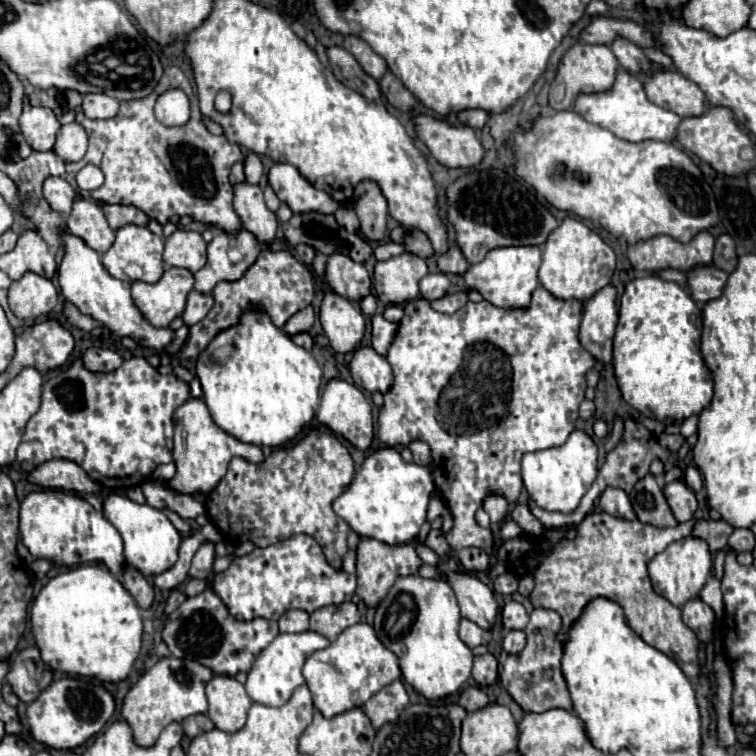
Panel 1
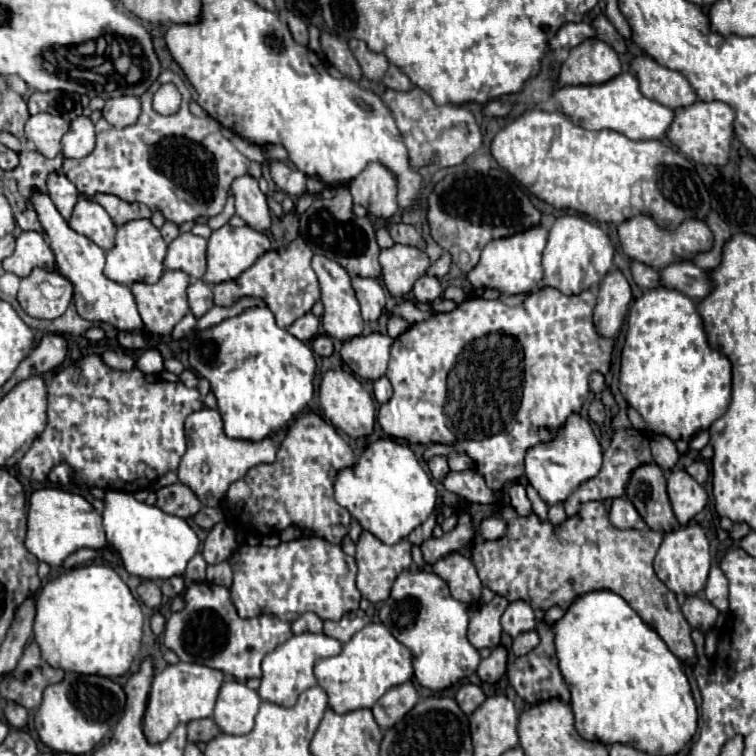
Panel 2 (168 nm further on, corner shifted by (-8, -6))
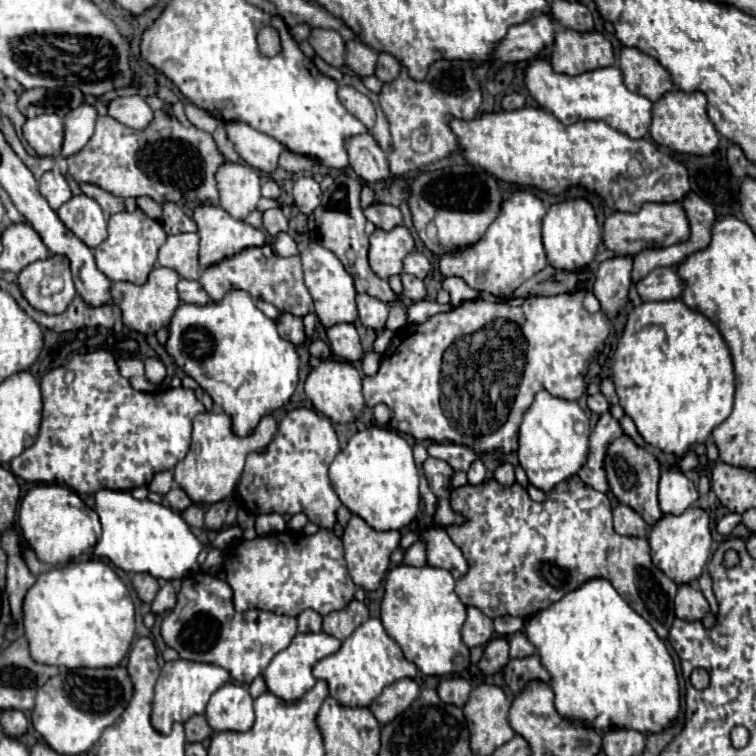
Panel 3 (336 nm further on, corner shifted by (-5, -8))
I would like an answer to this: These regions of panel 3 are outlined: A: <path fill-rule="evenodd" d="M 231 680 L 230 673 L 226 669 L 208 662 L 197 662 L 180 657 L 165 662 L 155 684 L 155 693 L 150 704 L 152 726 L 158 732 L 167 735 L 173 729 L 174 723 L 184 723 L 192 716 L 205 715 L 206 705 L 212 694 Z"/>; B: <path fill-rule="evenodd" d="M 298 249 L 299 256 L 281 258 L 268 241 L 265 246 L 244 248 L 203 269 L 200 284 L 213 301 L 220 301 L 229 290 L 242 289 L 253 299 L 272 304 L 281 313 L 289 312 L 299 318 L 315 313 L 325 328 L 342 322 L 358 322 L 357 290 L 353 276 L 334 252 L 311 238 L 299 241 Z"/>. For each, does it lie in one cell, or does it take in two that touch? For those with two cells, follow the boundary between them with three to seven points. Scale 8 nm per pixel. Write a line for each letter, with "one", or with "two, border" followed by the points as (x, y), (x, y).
A: one
B: two, border (299, 256), (304, 285), (309, 292), (315, 312)

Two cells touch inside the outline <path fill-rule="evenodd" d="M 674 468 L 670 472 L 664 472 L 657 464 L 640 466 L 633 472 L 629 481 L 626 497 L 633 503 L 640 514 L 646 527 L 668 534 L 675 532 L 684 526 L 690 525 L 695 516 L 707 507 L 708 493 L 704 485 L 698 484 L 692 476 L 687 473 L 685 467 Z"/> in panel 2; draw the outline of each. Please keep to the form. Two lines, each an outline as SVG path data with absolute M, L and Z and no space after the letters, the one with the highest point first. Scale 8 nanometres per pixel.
M657 464L640 466L633 472L626 497L633 503L646 527L668 534L679 530L669 496L667 494L667 472Z
M685 467L667 472L667 494L673 513L681 527L690 525L695 516L707 507L708 493L687 473Z

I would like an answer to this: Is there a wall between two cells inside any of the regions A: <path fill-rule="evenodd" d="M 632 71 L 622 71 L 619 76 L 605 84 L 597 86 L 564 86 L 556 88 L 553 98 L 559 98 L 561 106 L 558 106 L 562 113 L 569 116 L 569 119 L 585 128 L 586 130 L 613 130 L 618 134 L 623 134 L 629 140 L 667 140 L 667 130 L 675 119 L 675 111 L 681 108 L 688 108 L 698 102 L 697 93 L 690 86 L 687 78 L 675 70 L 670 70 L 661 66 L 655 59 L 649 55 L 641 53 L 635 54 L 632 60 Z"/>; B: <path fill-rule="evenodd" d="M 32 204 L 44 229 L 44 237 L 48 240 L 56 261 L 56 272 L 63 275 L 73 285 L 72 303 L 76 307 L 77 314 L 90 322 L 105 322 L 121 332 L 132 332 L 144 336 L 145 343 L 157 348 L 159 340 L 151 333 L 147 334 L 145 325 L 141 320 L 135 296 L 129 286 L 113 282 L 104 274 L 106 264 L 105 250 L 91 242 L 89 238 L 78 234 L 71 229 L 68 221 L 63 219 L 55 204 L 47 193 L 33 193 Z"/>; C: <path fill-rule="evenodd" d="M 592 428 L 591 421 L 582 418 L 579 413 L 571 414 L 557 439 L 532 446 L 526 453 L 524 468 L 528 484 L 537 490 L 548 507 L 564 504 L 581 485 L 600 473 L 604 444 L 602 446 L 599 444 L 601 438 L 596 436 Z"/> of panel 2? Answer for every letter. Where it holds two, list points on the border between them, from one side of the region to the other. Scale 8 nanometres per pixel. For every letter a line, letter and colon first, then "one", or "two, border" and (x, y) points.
A: two, border (632, 70), (640, 91), (646, 97), (658, 101), (673, 111)
B: one
C: one

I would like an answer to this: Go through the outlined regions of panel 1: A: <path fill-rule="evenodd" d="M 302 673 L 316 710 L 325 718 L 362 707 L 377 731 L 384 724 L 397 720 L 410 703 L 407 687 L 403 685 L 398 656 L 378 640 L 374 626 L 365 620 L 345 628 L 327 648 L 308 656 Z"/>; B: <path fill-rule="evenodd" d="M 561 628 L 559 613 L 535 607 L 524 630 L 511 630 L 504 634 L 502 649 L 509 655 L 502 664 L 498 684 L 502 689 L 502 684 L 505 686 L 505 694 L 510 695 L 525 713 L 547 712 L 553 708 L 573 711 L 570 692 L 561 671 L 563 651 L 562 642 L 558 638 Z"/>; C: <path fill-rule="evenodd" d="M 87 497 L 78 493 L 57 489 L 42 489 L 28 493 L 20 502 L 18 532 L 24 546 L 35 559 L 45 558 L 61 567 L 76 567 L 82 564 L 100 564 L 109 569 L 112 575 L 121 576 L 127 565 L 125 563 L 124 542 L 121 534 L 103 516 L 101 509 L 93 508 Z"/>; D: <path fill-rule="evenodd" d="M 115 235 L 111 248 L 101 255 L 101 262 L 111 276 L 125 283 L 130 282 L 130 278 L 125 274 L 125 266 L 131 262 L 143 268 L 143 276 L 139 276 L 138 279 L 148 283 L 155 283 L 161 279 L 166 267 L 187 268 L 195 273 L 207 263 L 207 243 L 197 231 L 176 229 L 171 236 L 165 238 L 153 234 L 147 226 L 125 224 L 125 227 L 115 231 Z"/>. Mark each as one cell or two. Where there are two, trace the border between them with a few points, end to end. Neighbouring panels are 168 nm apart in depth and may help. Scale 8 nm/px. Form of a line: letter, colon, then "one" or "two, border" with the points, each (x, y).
A: two, border (401, 679), (395, 679), (381, 687), (362, 707)
B: two, border (524, 630), (524, 646), (518, 652), (509, 655)
C: one
D: two, border (164, 237), (161, 256), (165, 267)

